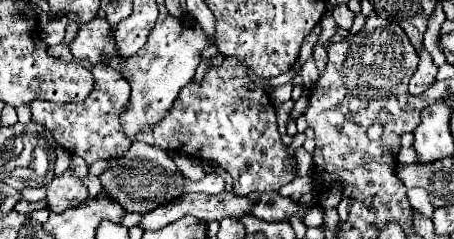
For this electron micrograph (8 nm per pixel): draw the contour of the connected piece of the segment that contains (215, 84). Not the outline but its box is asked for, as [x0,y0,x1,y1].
[135,57,297,195]

